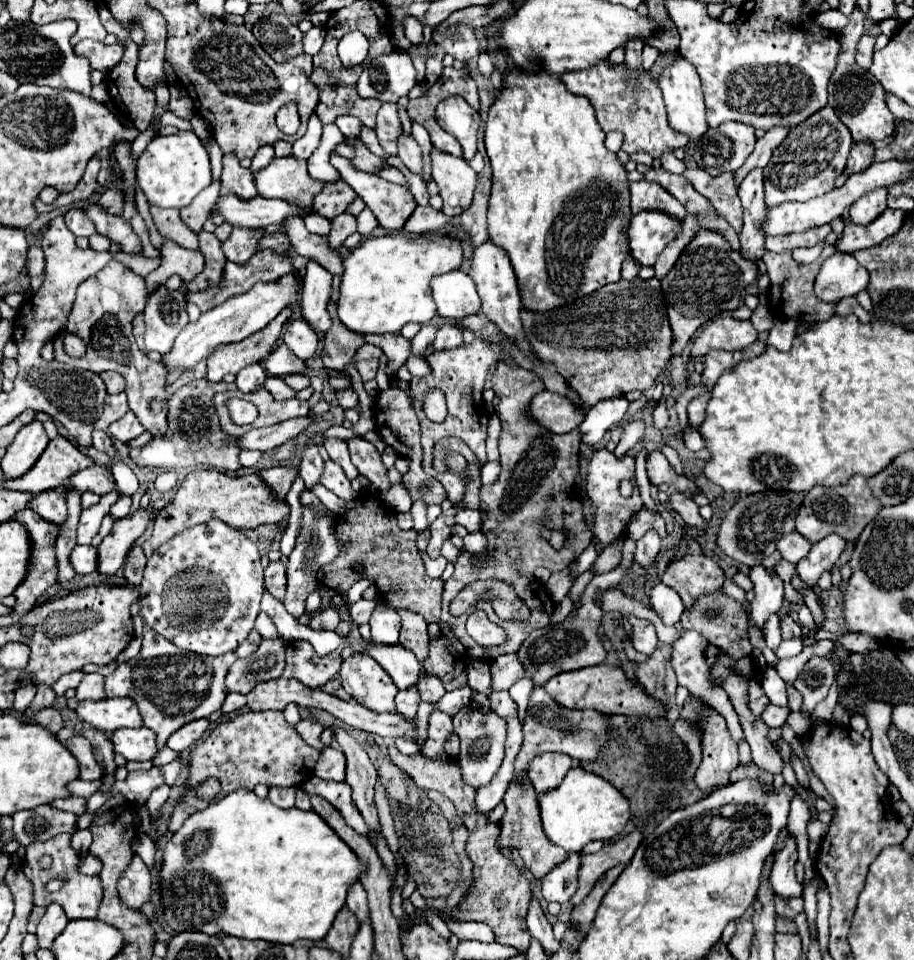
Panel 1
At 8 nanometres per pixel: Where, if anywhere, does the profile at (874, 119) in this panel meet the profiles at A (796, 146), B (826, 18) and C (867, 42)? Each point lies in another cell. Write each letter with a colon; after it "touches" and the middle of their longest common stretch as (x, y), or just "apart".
A: touches (842, 122)
B: touches (846, 24)
C: touches (856, 52)

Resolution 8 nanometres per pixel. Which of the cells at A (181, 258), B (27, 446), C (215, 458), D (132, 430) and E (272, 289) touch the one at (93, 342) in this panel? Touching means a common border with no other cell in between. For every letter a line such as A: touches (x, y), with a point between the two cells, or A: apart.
A: touches (145, 287)
B: apart
C: touches (167, 419)
D: touches (137, 419)
E: touches (164, 366)

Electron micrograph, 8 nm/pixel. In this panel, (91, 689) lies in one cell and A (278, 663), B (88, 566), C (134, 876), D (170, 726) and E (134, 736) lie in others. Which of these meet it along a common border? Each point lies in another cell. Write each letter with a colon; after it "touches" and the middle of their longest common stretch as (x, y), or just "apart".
A: apart
B: apart
C: apart
D: touches (104, 687)
E: apart

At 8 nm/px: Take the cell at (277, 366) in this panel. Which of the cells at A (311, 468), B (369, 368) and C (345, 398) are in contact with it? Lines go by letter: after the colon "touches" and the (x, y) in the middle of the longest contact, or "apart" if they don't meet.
A: apart
B: apart
C: apart

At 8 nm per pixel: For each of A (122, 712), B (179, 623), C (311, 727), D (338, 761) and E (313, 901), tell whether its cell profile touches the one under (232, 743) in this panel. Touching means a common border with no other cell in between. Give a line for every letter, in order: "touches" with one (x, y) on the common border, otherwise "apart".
A: apart
B: apart
C: touches (304, 740)
D: touches (316, 763)
E: touches (190, 815)

